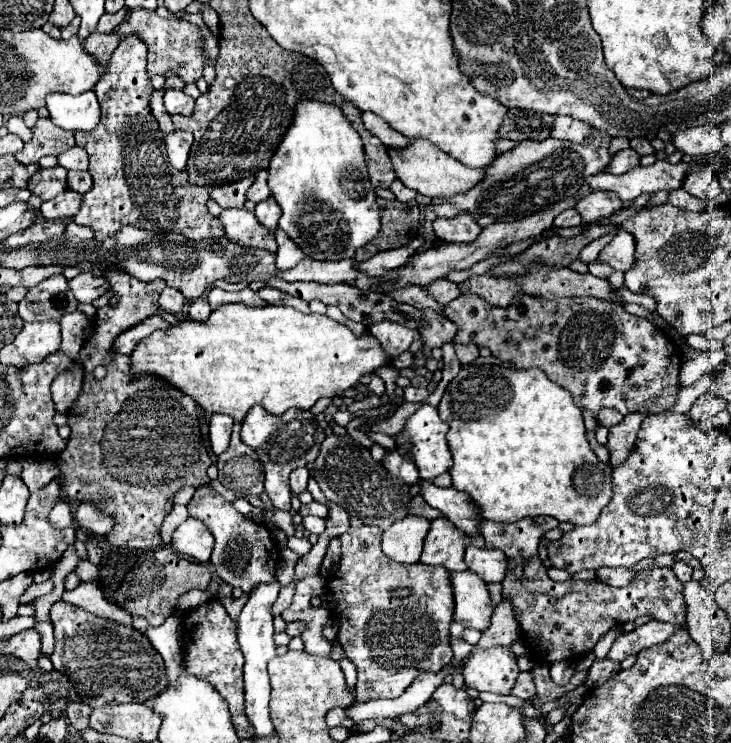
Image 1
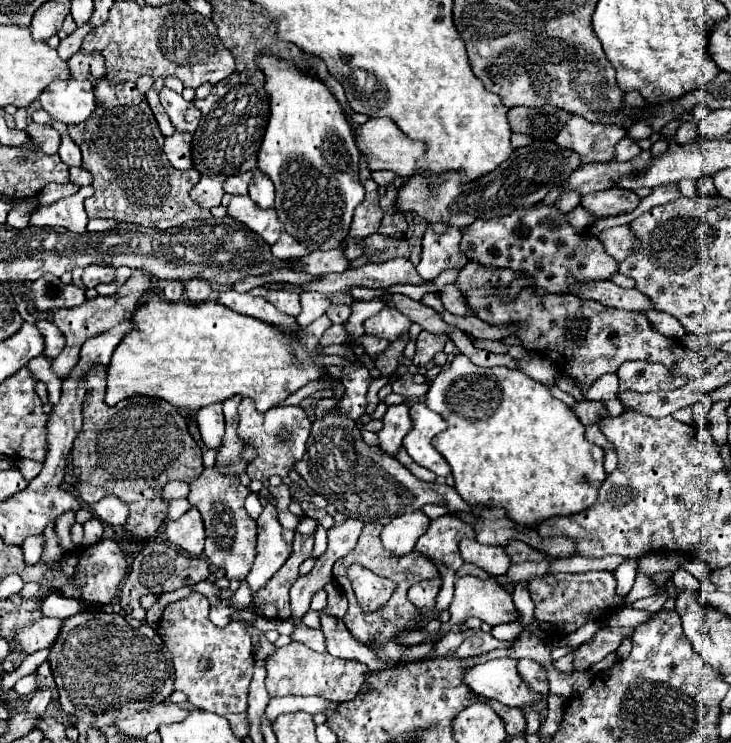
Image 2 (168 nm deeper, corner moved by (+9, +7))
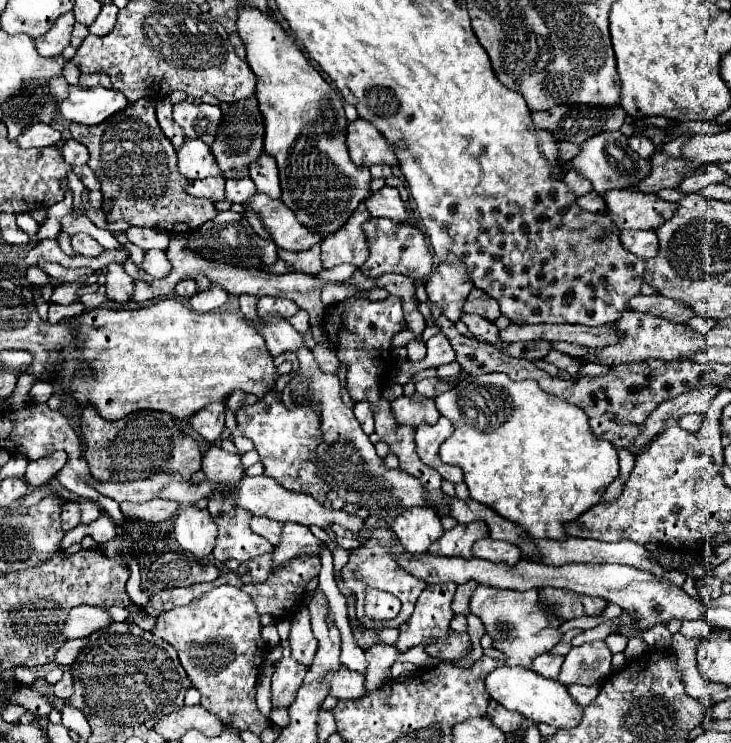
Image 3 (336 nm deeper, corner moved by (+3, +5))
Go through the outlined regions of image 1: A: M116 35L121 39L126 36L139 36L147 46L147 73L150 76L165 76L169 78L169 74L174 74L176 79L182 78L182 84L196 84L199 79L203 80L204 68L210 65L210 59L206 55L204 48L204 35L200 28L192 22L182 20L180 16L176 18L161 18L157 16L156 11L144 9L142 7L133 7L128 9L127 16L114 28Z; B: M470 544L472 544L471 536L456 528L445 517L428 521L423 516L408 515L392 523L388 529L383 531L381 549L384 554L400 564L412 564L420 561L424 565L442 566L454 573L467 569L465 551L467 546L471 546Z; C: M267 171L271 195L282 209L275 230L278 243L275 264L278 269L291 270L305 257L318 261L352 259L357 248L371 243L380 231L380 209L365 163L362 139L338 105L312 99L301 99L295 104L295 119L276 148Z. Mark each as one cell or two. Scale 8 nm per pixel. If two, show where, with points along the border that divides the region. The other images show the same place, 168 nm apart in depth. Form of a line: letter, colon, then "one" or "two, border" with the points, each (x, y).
A: one
B: two, border (431, 521), (423, 539), (419, 560)
C: two, border (277, 229), (282, 230), (305, 256)

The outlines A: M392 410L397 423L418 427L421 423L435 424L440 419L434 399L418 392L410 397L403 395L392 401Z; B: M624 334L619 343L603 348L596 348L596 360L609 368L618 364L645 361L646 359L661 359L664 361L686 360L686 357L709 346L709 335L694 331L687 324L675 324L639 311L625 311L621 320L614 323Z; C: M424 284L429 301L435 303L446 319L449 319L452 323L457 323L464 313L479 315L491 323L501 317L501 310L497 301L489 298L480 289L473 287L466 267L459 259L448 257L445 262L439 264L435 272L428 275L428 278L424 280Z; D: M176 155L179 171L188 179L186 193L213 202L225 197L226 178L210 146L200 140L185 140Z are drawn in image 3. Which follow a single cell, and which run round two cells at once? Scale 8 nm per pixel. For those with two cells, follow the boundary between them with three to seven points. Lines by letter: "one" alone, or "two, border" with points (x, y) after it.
A: one
B: one
C: two, border (474, 288), (464, 300), (462, 306), (464, 312)
D: two, border (224, 178), (212, 175), (205, 178), (188, 180)

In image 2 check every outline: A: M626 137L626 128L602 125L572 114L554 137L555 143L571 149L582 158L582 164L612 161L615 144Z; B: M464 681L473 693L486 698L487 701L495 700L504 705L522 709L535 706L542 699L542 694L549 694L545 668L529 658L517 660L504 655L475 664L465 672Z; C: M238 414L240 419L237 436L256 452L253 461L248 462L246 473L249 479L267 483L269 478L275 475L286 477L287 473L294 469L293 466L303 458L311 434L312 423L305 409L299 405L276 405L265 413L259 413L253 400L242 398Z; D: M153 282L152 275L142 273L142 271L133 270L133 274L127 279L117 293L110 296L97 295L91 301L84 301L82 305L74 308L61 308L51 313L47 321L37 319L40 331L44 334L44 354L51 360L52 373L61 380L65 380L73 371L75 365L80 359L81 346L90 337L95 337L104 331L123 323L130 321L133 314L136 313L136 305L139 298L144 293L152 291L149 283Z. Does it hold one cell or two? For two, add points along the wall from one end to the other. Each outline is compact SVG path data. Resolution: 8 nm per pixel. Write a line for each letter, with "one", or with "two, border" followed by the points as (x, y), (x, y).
A: one
B: two, border (518, 660), (515, 667), (520, 678), (529, 687), (541, 694)
C: one
D: two, border (50, 318), (65, 339), (64, 345), (52, 360)

